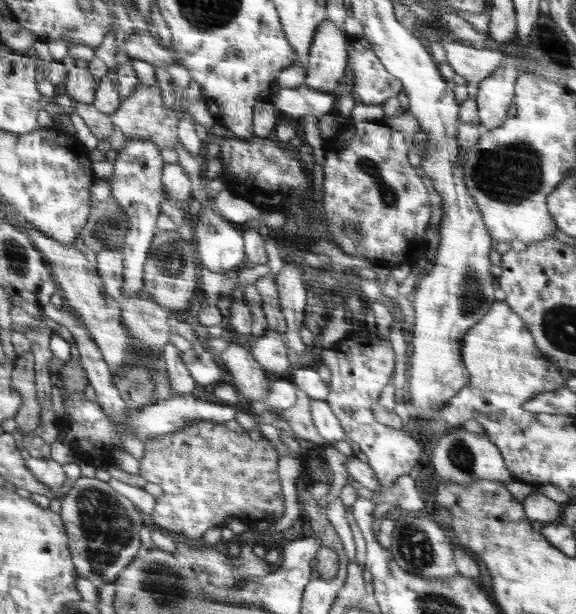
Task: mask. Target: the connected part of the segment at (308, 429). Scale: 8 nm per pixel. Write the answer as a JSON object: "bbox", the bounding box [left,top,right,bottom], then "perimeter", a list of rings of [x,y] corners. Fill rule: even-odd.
{"bbox":[282,388,326,447],"perimeter":[[[299,388],[296,389],[297,399],[292,408],[282,410],[293,434],[298,435],[302,440],[308,440],[319,447],[326,445],[322,436],[318,435],[310,410],[311,398]]]}

